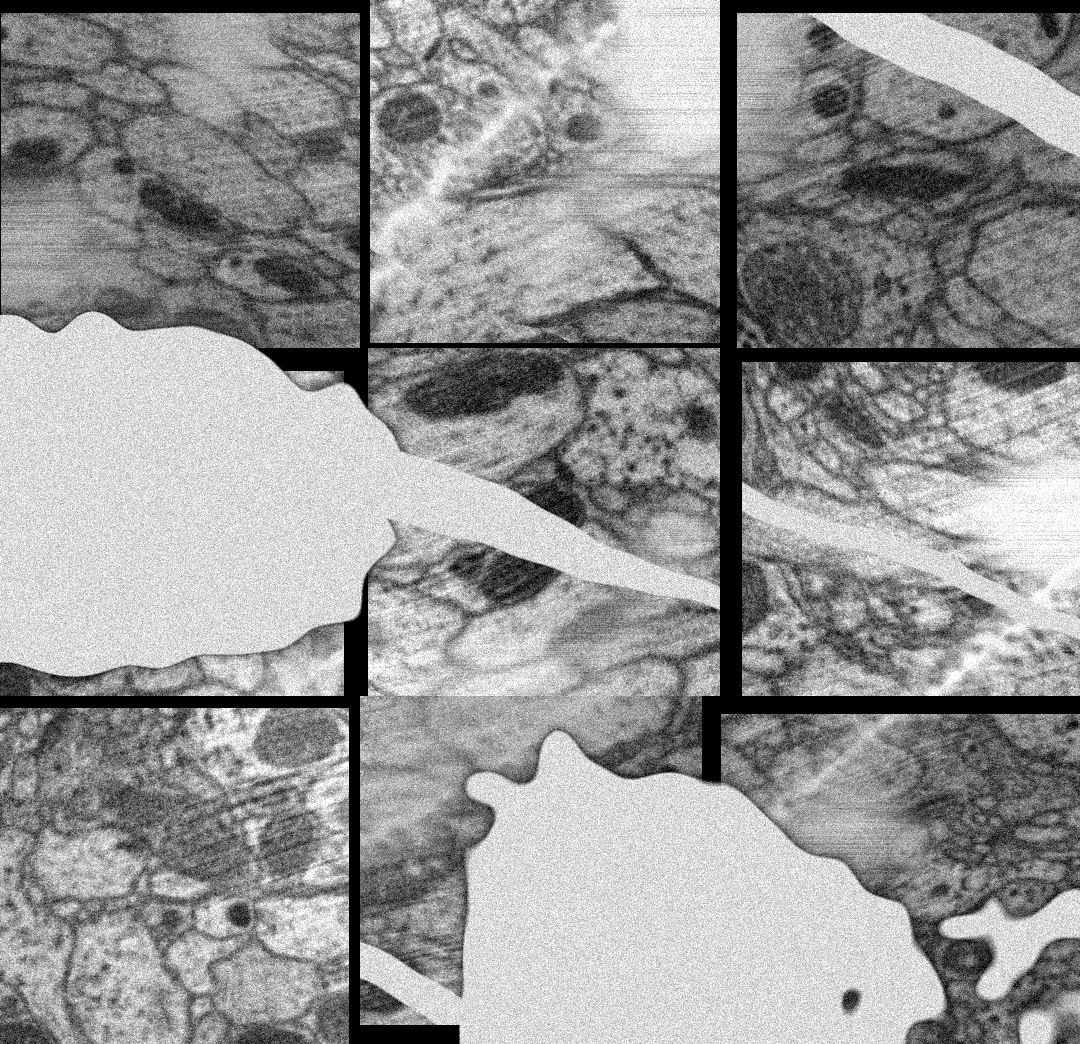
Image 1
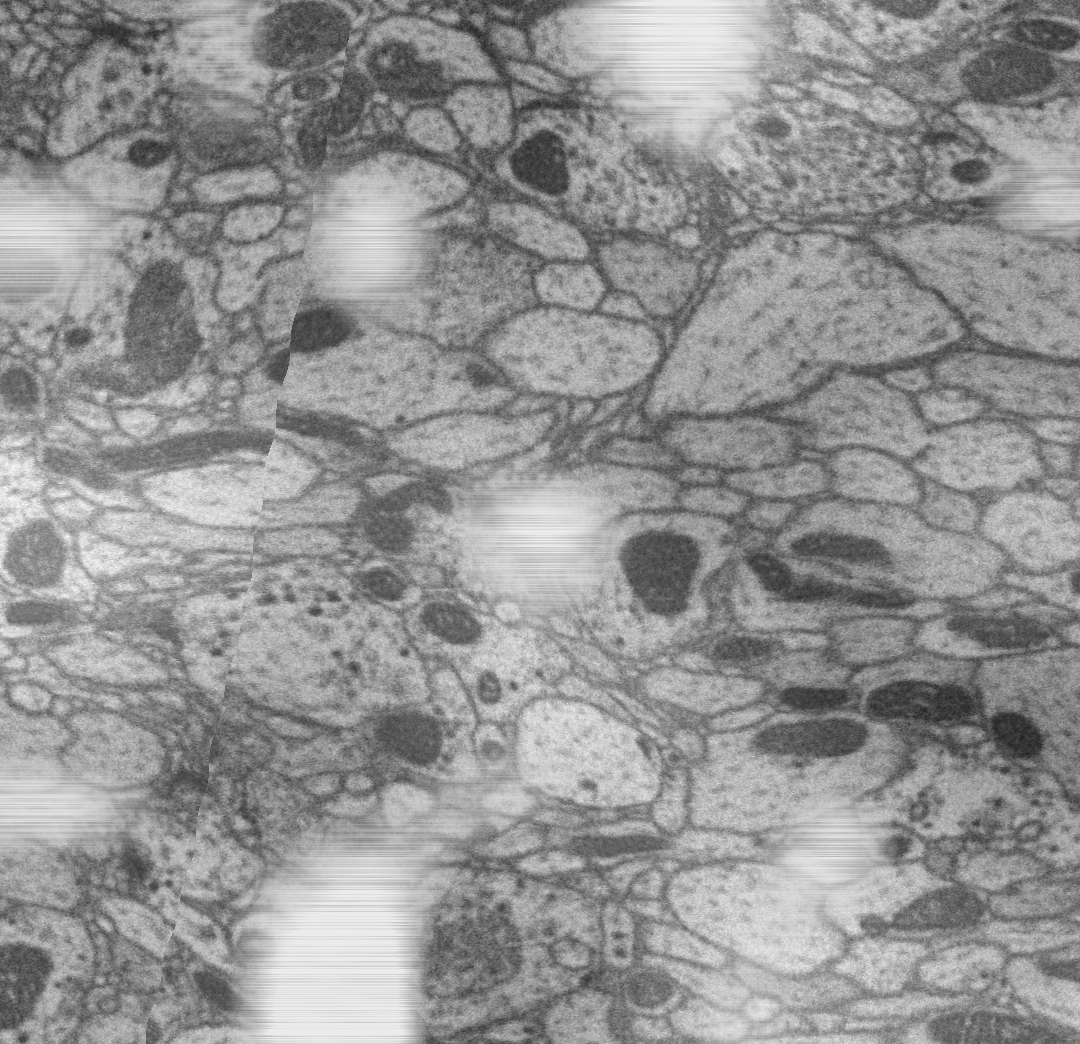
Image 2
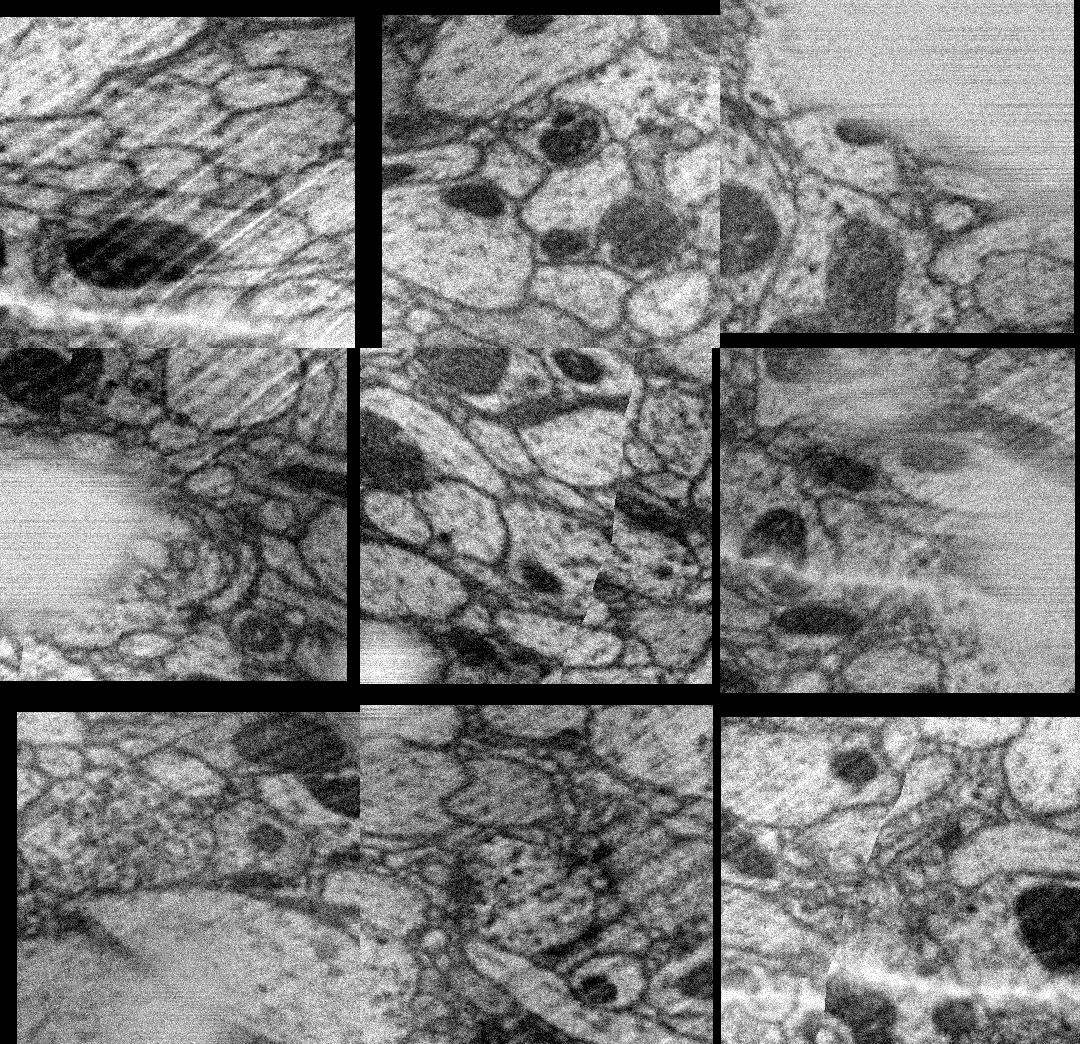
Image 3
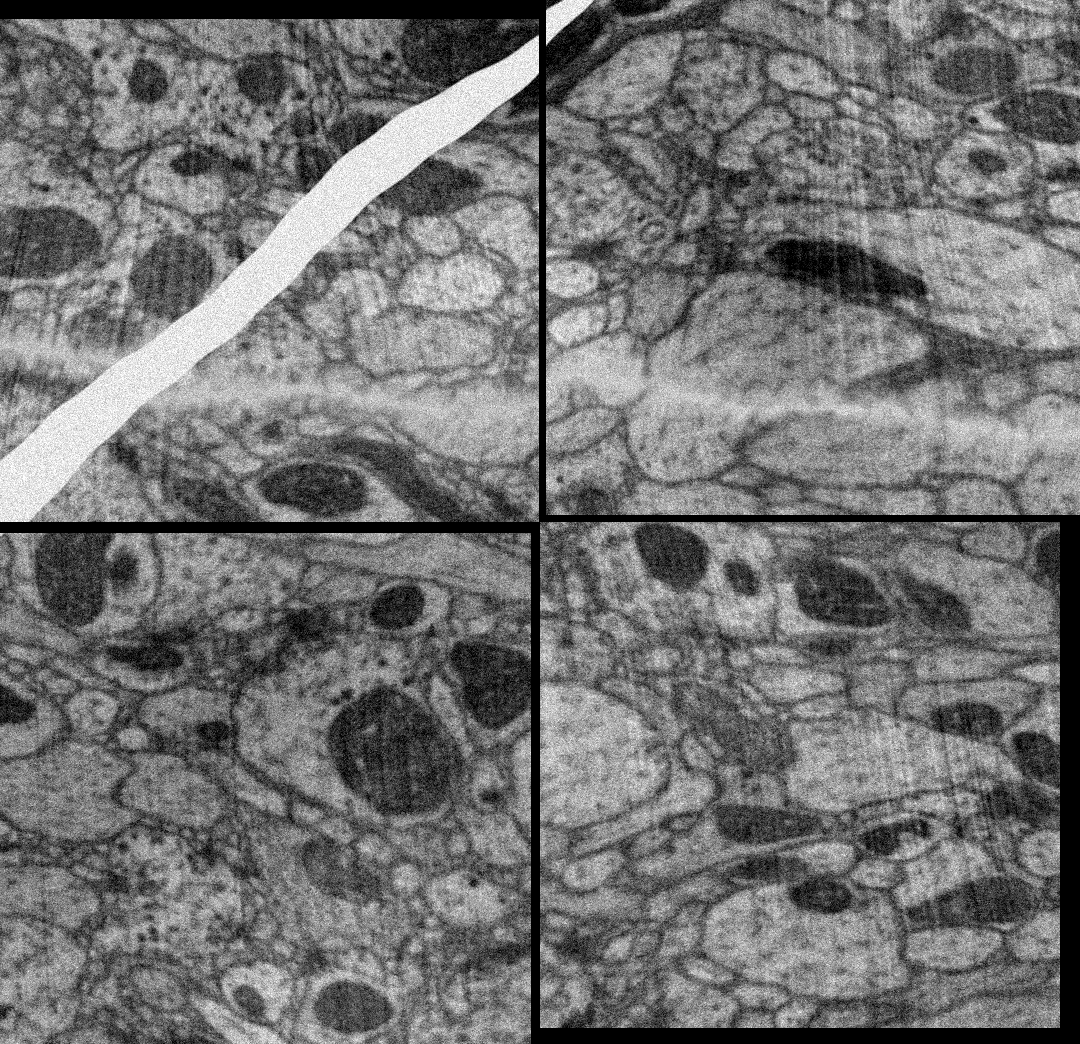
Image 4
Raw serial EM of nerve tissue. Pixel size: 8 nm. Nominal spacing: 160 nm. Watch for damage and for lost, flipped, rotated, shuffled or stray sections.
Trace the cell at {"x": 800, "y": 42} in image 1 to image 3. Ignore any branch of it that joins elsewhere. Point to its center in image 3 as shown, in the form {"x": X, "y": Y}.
{"x": 887, "y": 1031}

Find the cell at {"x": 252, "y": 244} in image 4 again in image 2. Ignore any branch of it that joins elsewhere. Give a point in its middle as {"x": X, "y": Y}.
{"x": 252, "y": 222}

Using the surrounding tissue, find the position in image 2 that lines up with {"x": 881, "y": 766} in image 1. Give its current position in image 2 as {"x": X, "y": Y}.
{"x": 99, "y": 738}

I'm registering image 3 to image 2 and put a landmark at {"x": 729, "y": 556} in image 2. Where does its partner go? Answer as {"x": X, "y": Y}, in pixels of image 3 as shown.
{"x": 19, "y": 231}

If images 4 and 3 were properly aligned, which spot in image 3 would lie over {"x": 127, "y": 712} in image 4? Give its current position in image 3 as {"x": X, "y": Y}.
{"x": 854, "y": 679}

